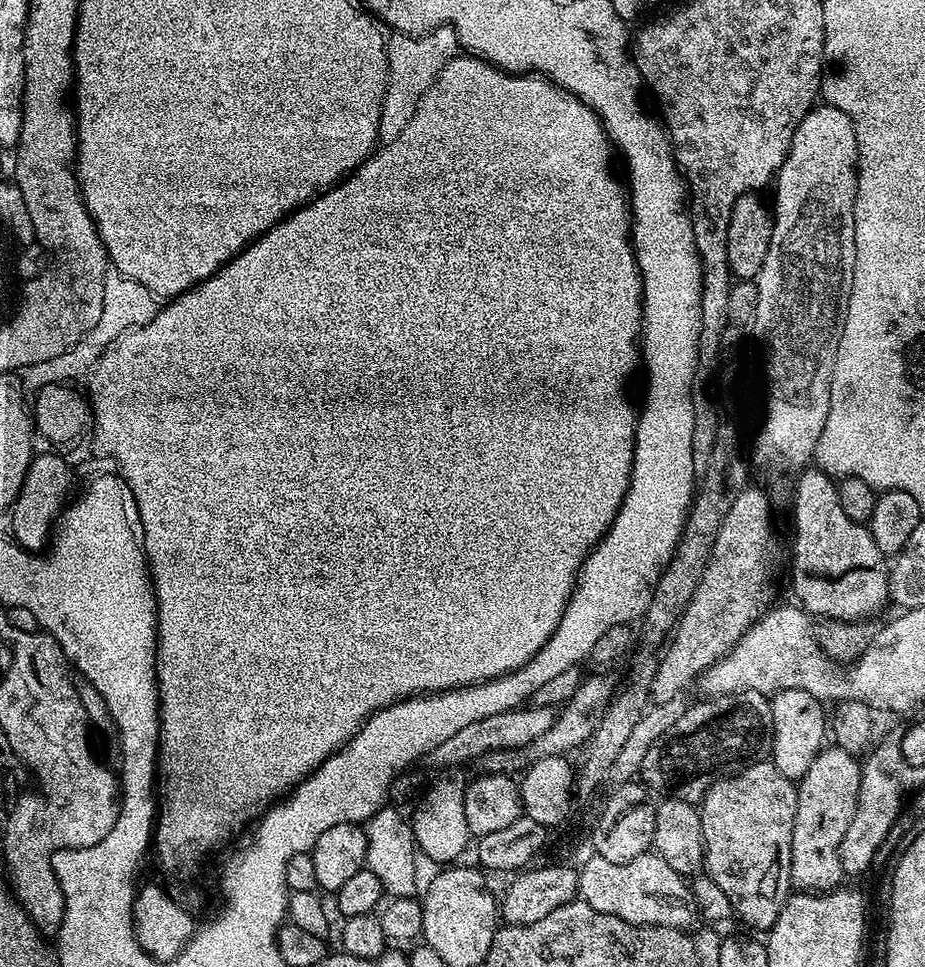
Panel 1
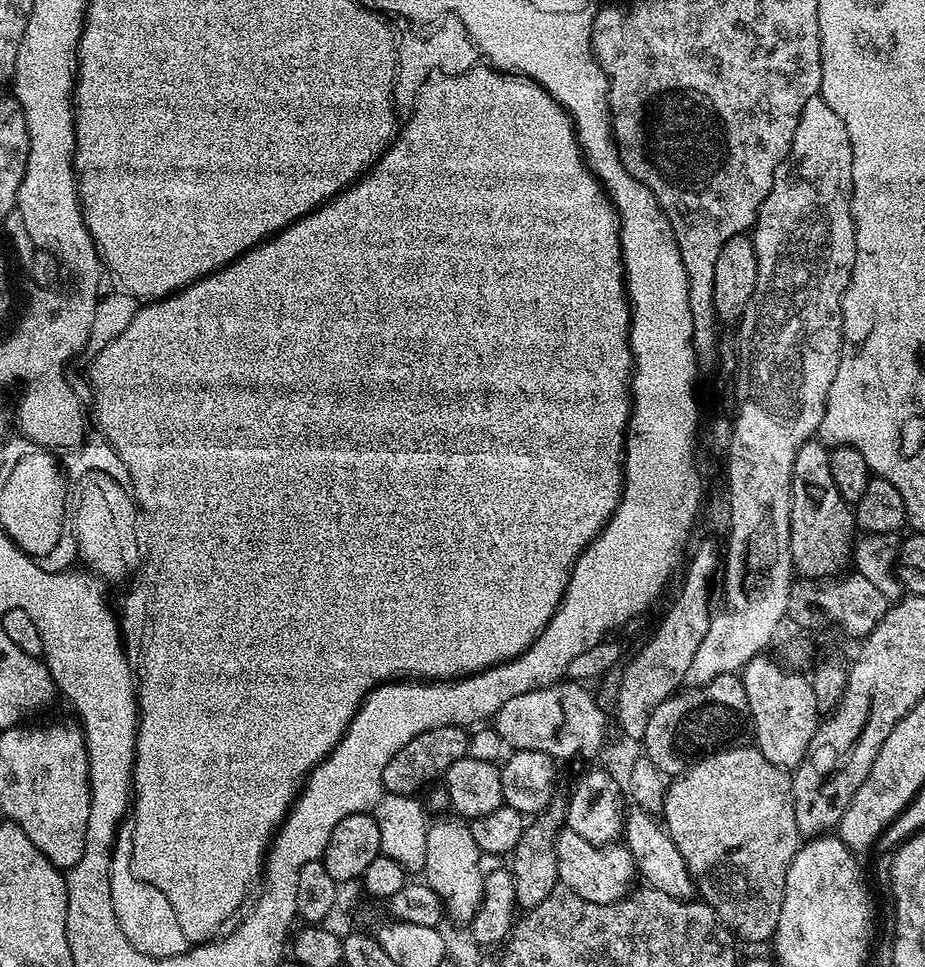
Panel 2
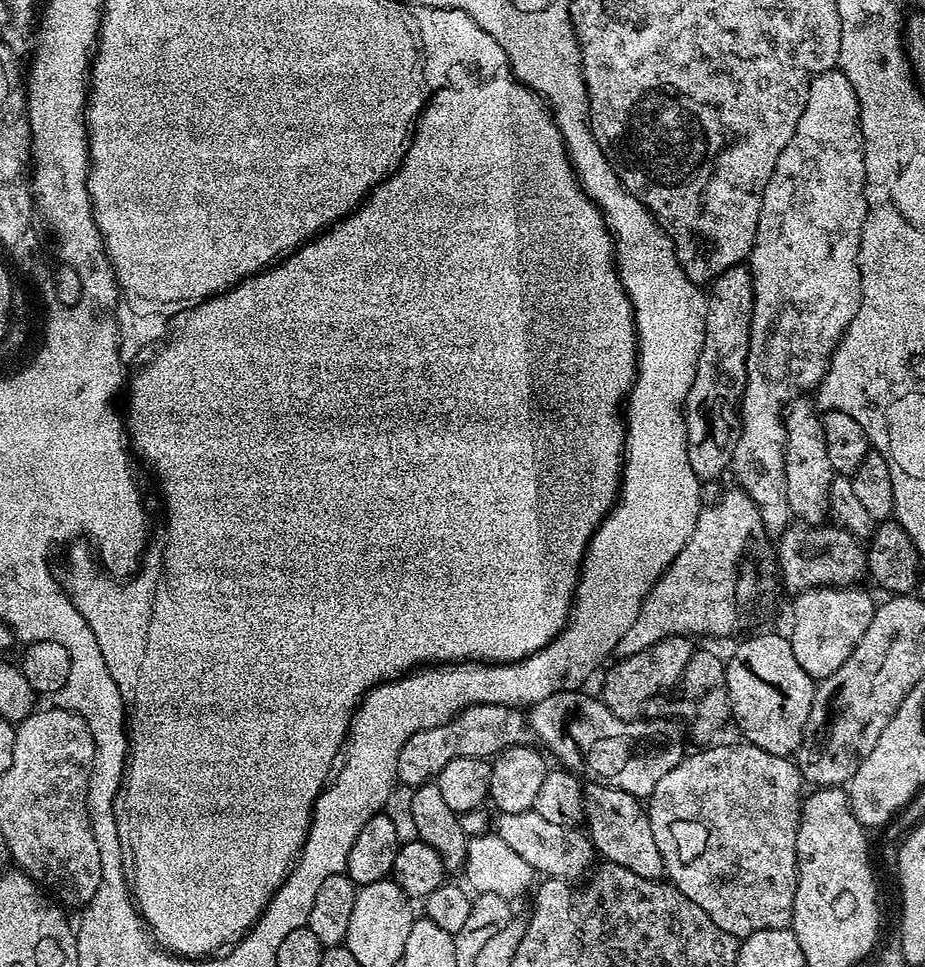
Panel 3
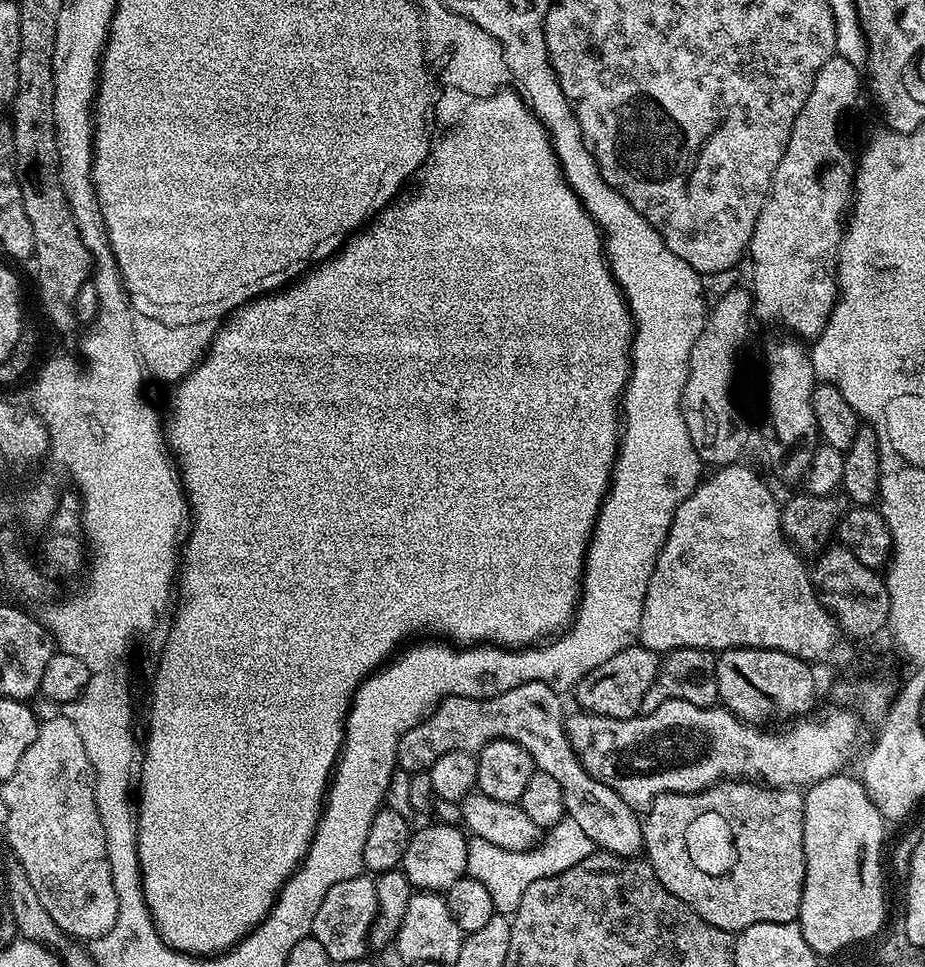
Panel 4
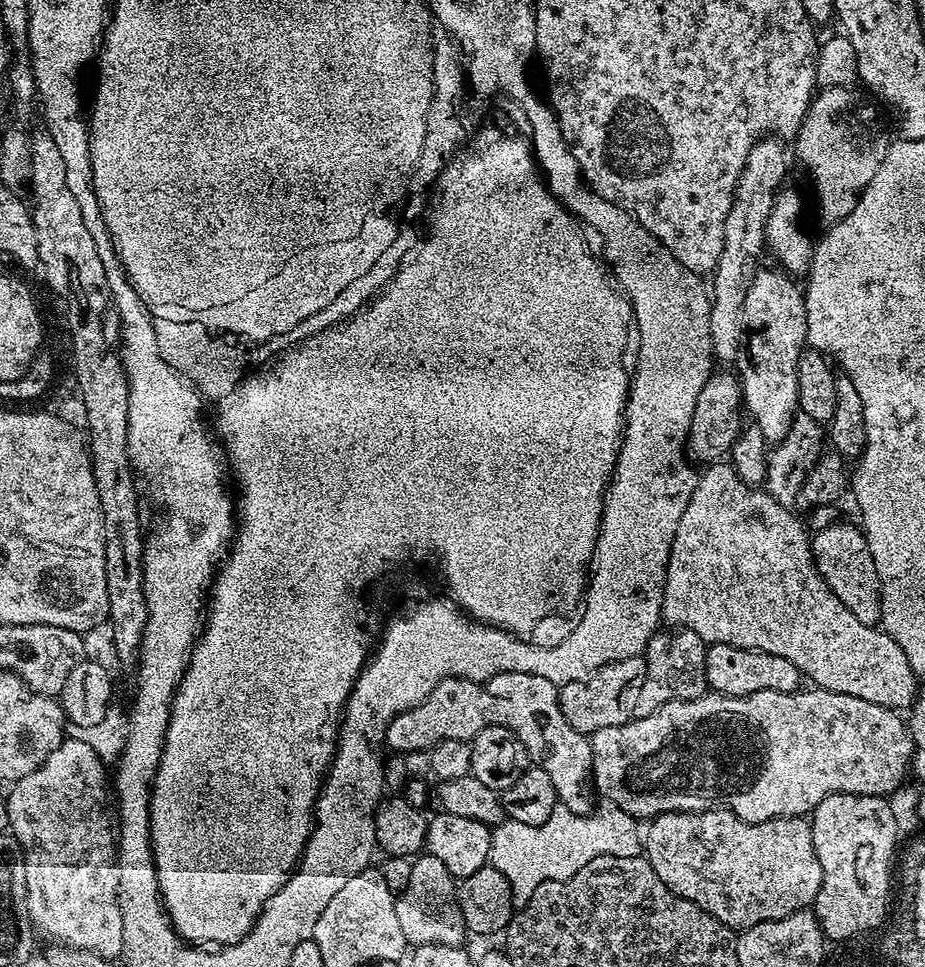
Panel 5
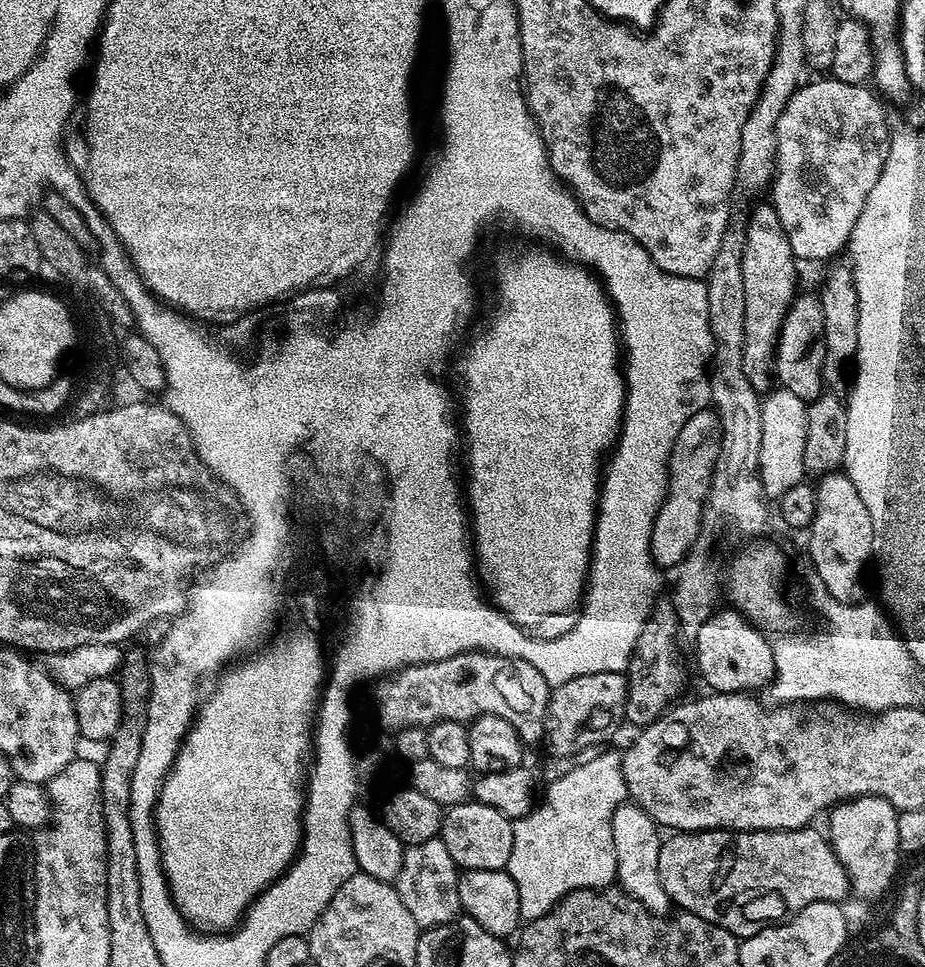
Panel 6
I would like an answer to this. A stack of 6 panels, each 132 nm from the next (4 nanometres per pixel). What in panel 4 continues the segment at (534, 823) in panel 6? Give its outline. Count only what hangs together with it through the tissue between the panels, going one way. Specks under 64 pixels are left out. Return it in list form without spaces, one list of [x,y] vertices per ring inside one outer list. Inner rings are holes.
[[[565,818],[555,824],[535,848],[527,848],[521,852],[494,846],[494,842],[486,842],[486,838],[469,839],[467,875],[489,891],[497,913],[514,914],[522,902],[522,894],[526,894],[526,889],[538,882],[538,878],[562,874],[562,870],[570,870],[570,866],[582,862],[593,851],[594,845],[579,828],[578,822]]]

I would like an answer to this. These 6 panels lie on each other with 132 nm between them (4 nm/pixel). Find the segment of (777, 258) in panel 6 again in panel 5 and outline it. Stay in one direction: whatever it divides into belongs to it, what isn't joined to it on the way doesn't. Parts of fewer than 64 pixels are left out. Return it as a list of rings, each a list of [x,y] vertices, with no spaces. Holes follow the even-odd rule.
[[[761,267],[746,294],[746,306],[742,310],[744,337],[741,350],[734,361],[738,373],[742,404],[752,415],[765,441],[775,446],[786,438],[792,417],[796,415],[798,402],[798,366],[800,355],[806,350],[806,306],[801,285],[796,285],[789,273],[779,267]]]

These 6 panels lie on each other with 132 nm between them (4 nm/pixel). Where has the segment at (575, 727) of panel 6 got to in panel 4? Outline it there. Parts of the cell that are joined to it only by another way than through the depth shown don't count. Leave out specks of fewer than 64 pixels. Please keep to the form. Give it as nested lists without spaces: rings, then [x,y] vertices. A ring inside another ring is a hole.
[[[627,648],[610,662],[602,662],[590,674],[581,678],[580,683],[574,689],[574,695],[581,709],[593,712],[599,716],[609,716],[615,720],[629,720],[644,708],[644,699],[650,690],[650,686],[660,675],[661,657],[657,653],[647,650],[633,650]]]

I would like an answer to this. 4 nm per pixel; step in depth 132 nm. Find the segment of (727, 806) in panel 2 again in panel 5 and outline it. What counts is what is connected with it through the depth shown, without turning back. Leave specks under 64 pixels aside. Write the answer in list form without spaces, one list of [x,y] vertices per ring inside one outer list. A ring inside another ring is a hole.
[[[723,807],[711,808],[705,812],[663,812],[649,824],[652,825],[646,828],[642,836],[642,852],[650,862],[650,866],[654,866],[654,874],[658,874],[658,878],[662,878],[662,882],[666,882],[666,886],[675,896],[681,896],[694,902],[699,908],[706,910],[714,918],[718,918],[727,928],[743,930],[762,922],[781,920],[795,912],[811,909],[816,903],[816,895],[822,886],[822,862],[818,862],[818,854],[814,854],[812,825],[803,816],[783,816],[770,822],[748,824],[742,818],[735,816],[727,807]]]

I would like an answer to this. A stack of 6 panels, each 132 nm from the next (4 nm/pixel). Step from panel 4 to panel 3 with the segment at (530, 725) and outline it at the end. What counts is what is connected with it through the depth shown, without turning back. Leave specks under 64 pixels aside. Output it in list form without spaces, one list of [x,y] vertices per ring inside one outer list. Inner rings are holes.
[[[475,704],[463,708],[442,726],[422,730],[409,738],[398,754],[396,779],[401,785],[415,789],[429,783],[440,773],[442,766],[454,758],[491,758],[503,748],[511,748],[514,744],[531,745],[533,740],[532,730],[521,709],[501,704]],[[605,784],[583,785],[584,820],[586,835],[592,841],[597,853],[604,855],[609,864],[626,866],[626,870],[634,870],[634,874],[642,874],[647,880],[659,880],[665,875],[662,854],[658,850],[658,842],[654,842],[654,830],[650,830],[650,818],[645,805],[639,799],[626,794],[617,788]]]

